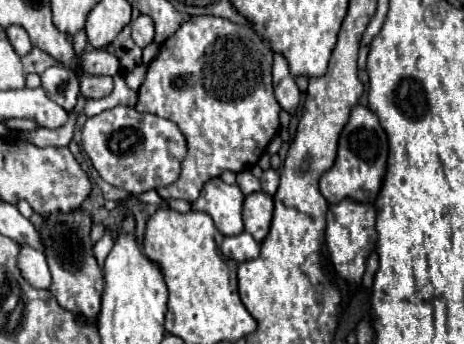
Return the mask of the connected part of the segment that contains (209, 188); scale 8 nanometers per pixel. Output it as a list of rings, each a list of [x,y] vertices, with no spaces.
[[[216,177],[204,185],[204,191],[196,203],[192,203],[192,209],[208,213],[222,235],[240,235],[240,231],[244,231],[242,203],[244,193],[238,185],[228,185]]]

